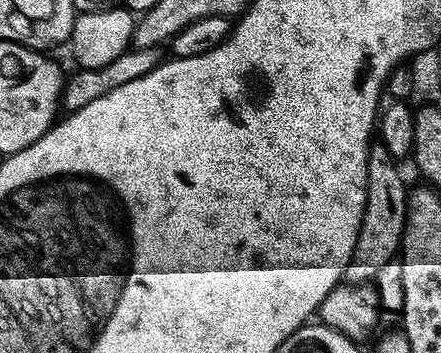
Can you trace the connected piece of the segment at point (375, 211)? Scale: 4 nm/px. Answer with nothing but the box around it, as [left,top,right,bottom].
[344,143,407,283]

